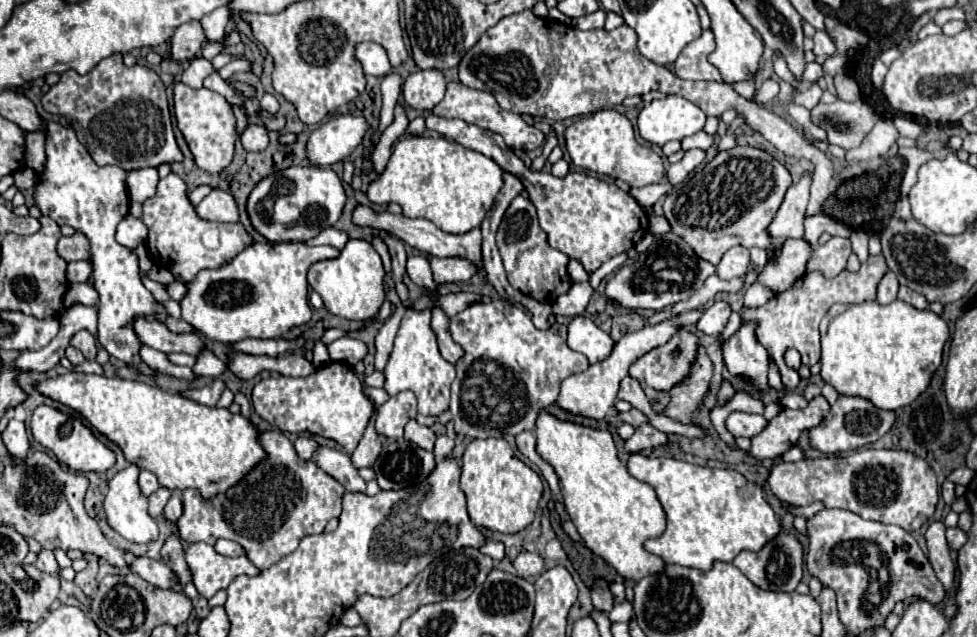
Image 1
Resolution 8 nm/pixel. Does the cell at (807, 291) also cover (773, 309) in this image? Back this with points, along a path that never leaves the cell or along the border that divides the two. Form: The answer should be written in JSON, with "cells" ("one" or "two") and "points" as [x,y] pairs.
{"cells":"one","points":[[804,304]]}

